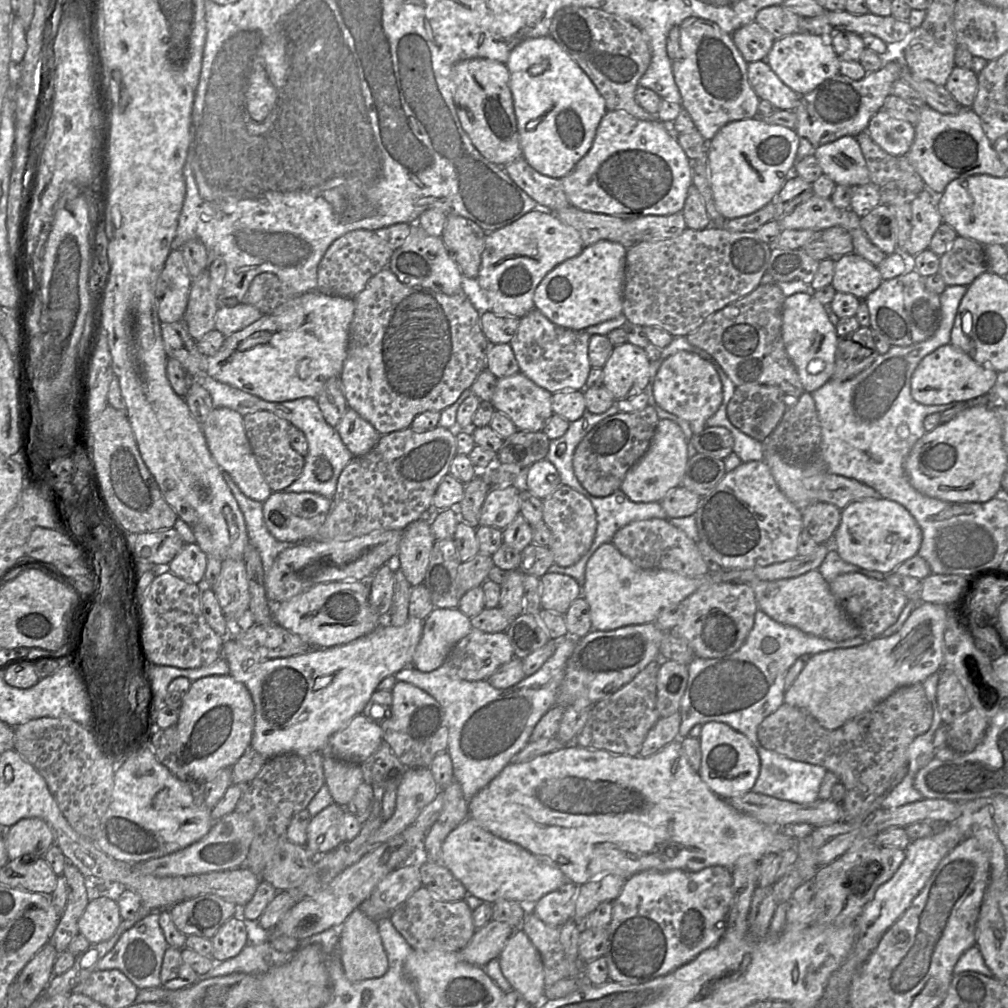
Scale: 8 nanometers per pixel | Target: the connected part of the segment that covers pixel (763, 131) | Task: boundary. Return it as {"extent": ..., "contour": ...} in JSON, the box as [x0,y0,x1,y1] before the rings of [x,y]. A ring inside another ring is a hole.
{"extent":[708,117,799,220],"contour":[[[759,117],[733,121],[723,126],[708,141],[709,185],[717,211],[729,220],[750,215],[772,201],[793,174],[798,147],[799,137],[795,130],[767,124]]]}

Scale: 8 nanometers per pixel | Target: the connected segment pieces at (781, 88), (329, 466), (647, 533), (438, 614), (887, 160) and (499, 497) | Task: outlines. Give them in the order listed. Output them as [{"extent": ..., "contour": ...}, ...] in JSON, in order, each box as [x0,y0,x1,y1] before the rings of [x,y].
[{"extent":[748,60,800,110],"contour":[[[765,60],[748,63],[748,79],[760,100],[766,100],[780,110],[797,107],[800,95],[784,84]]]},{"extent":[265,397,354,500],"contour":[[[302,397],[283,402],[268,401],[265,403],[272,405],[272,411],[269,412],[299,428],[308,442],[308,451],[304,456],[304,465],[299,477],[283,491],[312,492],[332,500],[338,477],[354,456],[343,444],[336,429],[326,422],[316,400],[311,397]]]},{"extent":[611,519,709,577],"contour":[[[666,519],[630,522],[615,533],[611,542],[622,555],[642,569],[670,570],[688,577],[699,577],[709,572],[697,544]]]},{"extent":[412,608,471,672],"contour":[[[434,608],[423,622],[412,666],[422,672],[441,667],[453,647],[471,629],[470,618],[458,608]]]},{"extent":[856,130,926,196],"contour":[[[867,130],[856,137],[870,175],[870,182],[876,186],[895,182],[908,195],[917,196],[926,186],[907,156],[894,156],[884,151],[870,137]]]},{"extent":[479,486,523,529],"contour":[[[523,486],[491,488],[480,512],[479,525],[505,529],[519,514],[519,493]]]}]

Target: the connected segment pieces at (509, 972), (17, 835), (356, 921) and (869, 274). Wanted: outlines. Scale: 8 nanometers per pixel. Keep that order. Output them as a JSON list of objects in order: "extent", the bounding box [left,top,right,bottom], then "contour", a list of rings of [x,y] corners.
[{"extent":[498,929,544,1006],"contour":[[[516,929],[498,959],[501,971],[513,990],[520,993],[531,1006],[539,1006],[544,1000],[543,962],[522,929]]]},{"extent":[1,818,55,861],"contour":[[[23,818],[9,828],[1,828],[9,861],[23,855],[40,858],[55,843],[50,826],[41,818]]]},{"extent":[339,908,388,982],"contour":[[[357,908],[340,927],[339,950],[345,975],[351,982],[378,978],[388,970],[388,959],[377,923]]]},{"extent":[832,253,883,300],"contour":[[[856,253],[833,259],[832,286],[836,292],[853,294],[865,300],[883,282],[878,267]]]}]

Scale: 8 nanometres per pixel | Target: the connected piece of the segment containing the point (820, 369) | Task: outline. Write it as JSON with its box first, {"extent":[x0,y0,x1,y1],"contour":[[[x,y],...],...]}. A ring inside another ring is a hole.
{"extent":[782,293,838,392],"contour":[[[796,293],[786,297],[782,310],[782,340],[805,392],[816,391],[832,378],[838,337],[826,307],[813,296]]]}

